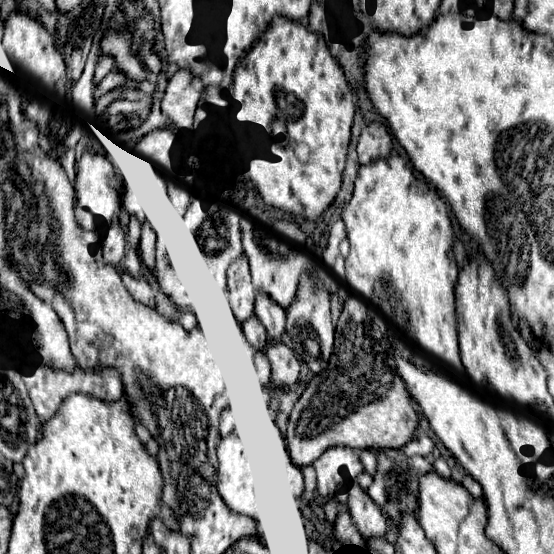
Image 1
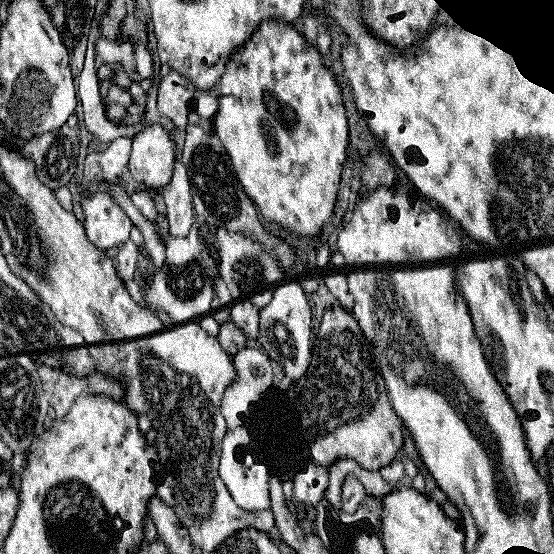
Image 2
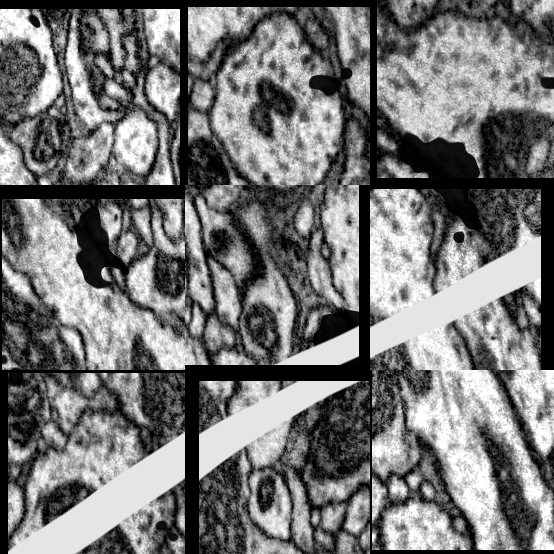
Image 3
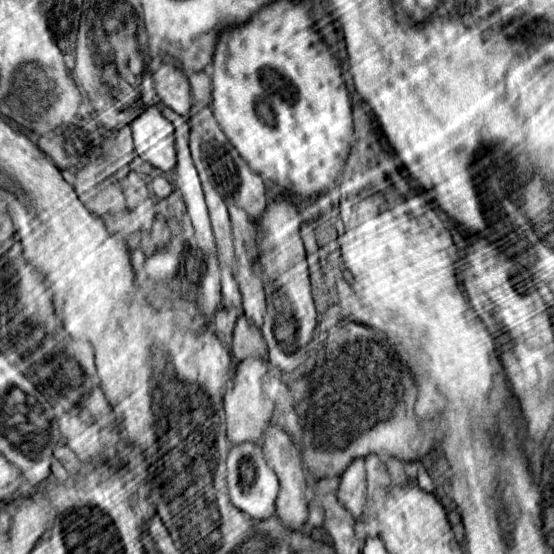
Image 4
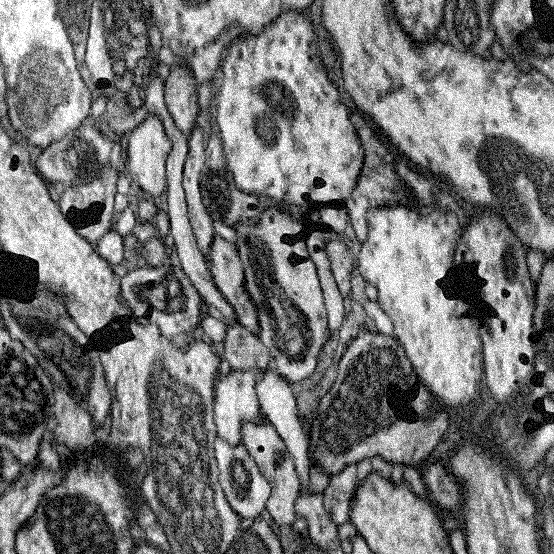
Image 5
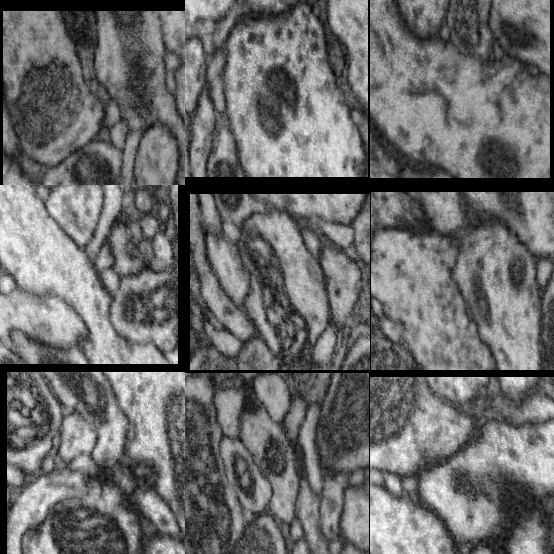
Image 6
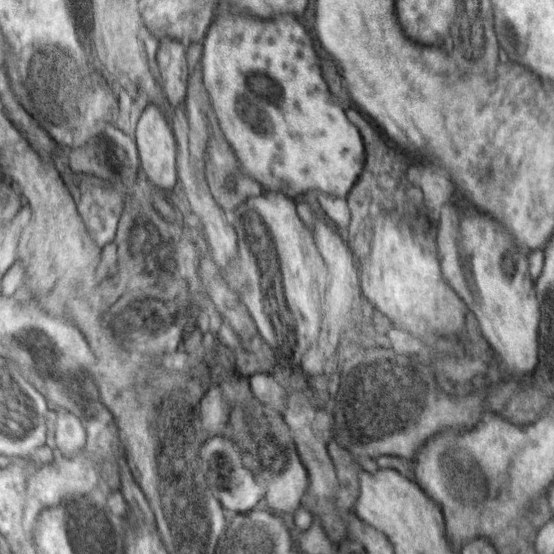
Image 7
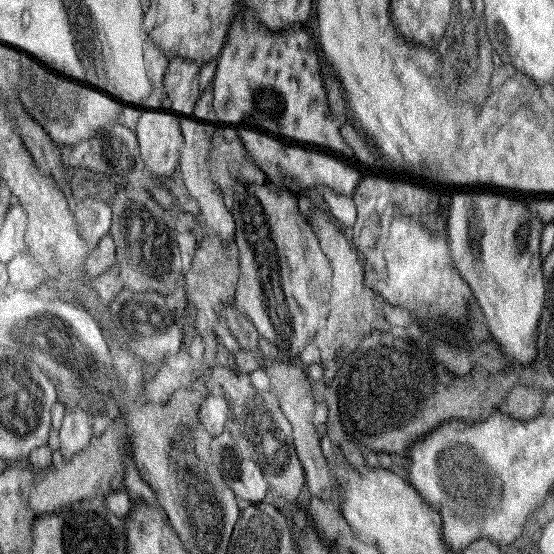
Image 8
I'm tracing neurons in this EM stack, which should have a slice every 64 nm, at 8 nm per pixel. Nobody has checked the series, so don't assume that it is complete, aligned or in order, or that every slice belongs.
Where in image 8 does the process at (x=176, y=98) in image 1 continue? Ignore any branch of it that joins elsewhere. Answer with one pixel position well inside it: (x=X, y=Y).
(x=182, y=82)

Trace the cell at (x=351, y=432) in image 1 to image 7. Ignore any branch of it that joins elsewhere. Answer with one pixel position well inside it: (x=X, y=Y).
(x=389, y=408)

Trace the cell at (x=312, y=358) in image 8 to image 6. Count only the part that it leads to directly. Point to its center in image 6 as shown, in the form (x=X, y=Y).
(x=324, y=352)

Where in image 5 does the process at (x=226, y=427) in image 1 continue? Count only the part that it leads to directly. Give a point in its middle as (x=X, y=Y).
(x=236, y=403)

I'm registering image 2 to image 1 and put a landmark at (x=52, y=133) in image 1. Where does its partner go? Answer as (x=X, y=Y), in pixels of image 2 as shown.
(x=42, y=166)

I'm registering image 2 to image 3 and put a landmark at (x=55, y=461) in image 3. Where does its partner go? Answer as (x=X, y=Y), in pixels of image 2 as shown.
(x=54, y=457)

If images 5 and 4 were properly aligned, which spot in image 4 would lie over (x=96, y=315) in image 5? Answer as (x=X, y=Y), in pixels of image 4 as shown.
(x=99, y=328)

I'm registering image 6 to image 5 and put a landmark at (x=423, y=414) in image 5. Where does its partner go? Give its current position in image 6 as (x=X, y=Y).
(x=426, y=422)

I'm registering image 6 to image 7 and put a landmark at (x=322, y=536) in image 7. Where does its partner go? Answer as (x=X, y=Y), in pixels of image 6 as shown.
(x=309, y=551)

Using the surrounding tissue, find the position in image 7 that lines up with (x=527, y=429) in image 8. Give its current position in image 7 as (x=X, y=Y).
(x=525, y=433)

